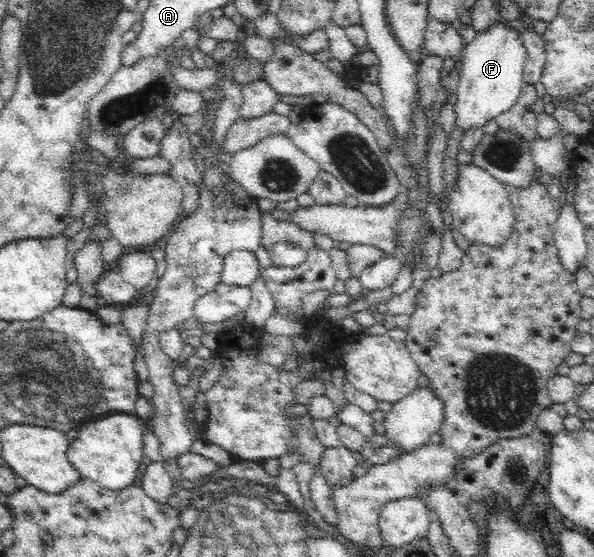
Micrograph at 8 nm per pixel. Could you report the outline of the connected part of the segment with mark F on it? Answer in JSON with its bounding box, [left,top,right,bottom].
[454,18,526,130]

